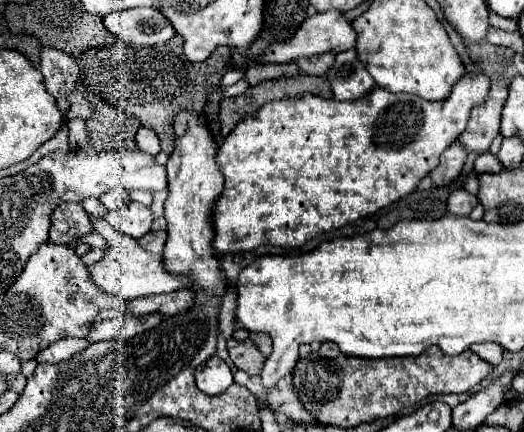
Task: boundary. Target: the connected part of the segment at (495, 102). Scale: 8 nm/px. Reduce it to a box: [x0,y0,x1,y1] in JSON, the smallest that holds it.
[458,81,508,153]

